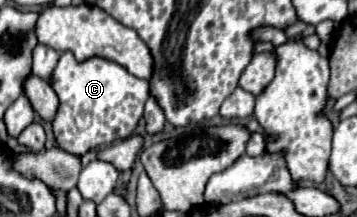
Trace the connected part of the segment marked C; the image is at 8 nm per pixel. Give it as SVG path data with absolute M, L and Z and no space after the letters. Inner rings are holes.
M72 52L60 54L60 60L50 76L50 86L60 102L52 120L56 144L76 156L84 156L92 148L128 138L138 126L144 104L150 96L150 82L130 74L124 66L102 56L78 62Z

